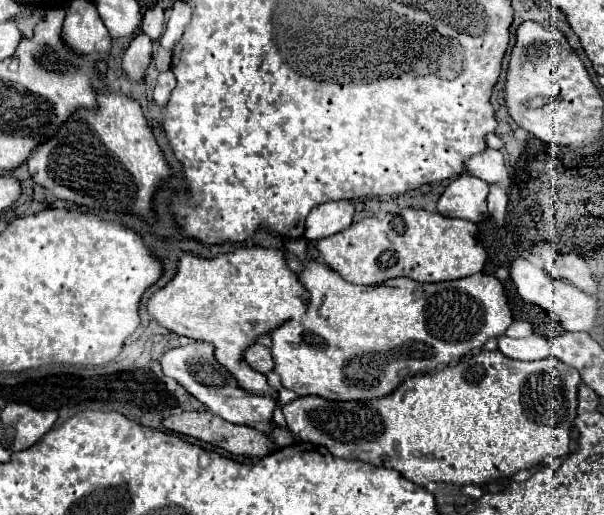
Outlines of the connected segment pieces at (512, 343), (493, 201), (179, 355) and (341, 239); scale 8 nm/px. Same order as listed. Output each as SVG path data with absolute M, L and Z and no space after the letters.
M540 334L528 338L498 338L498 350L512 360L544 360L552 356L552 344Z
M490 186L490 194L488 194L488 212L494 218L494 222L498 226L504 226L504 218L506 218L506 204L508 204L508 196L506 190Z
M190 342L188 346L172 348L162 358L162 372L174 378L180 386L184 386L196 400L200 400L212 414L232 422L252 426L256 422L270 422L274 408L278 406L278 398L250 394L238 386L232 374L214 358L214 346L208 342Z
M406 208L402 214L388 214L380 220L364 218L336 236L318 240L314 248L328 268L352 284L380 284L400 276L416 282L444 282L472 276L484 268L486 250L476 236L478 228L472 222Z

